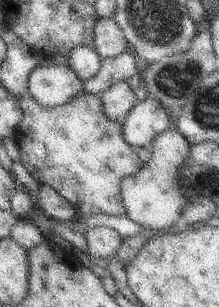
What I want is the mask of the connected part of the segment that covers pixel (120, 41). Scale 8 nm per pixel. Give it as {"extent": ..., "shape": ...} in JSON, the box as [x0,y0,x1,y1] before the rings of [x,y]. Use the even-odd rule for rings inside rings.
{"extent":[92,18,129,60],"shape":[[[98,18],[93,29],[92,45],[103,60],[129,50],[122,28],[112,18]]]}

